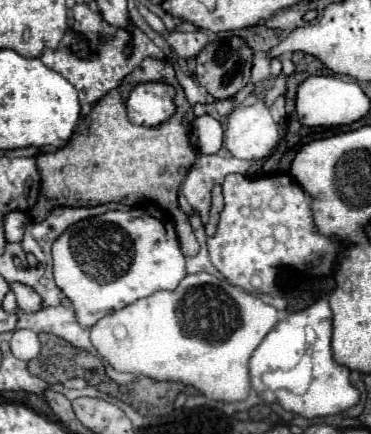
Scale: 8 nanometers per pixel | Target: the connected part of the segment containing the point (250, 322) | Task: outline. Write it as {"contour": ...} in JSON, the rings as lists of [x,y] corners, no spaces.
{"contour":[[[208,272],[188,274],[176,290],[160,290],[100,318],[90,332],[98,354],[118,372],[180,380],[210,400],[240,402],[250,392],[250,356],[278,322],[274,306]]]}

